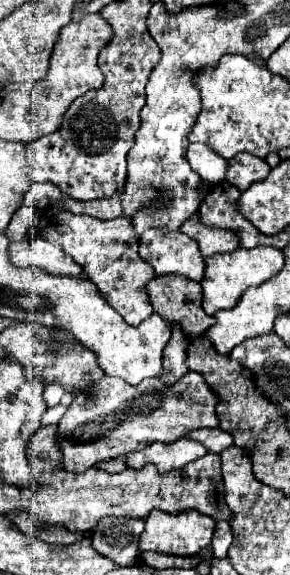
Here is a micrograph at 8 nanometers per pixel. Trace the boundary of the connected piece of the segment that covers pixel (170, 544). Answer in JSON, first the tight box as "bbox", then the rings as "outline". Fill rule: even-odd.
{"bbox":[139,509,215,557],"outline":[[[155,509],[147,517],[145,531],[141,533],[141,539],[139,539],[139,549],[159,551],[167,555],[183,555],[183,557],[195,555],[197,551],[201,551],[211,543],[213,529],[215,529],[215,521],[211,517],[201,515],[197,509],[183,509],[181,513],[161,513],[159,509]]]}

